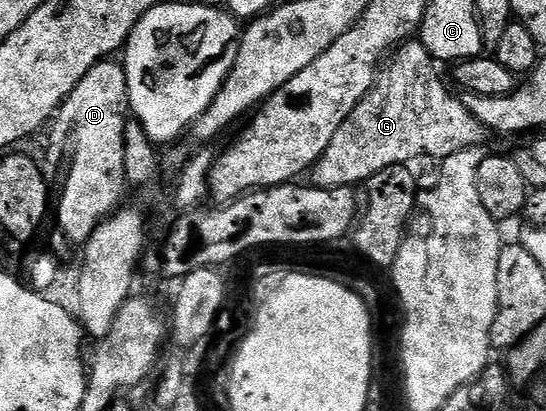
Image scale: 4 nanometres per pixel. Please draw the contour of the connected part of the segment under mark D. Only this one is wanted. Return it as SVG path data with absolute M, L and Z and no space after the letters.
M116 60L99 62L78 80L51 127L52 151L48 158L57 161L52 178L60 185L60 195L54 198L54 218L60 221L61 232L79 244L88 243L97 226L121 205L120 197L126 191L124 124L130 114L128 85L123 65L112 61Z

